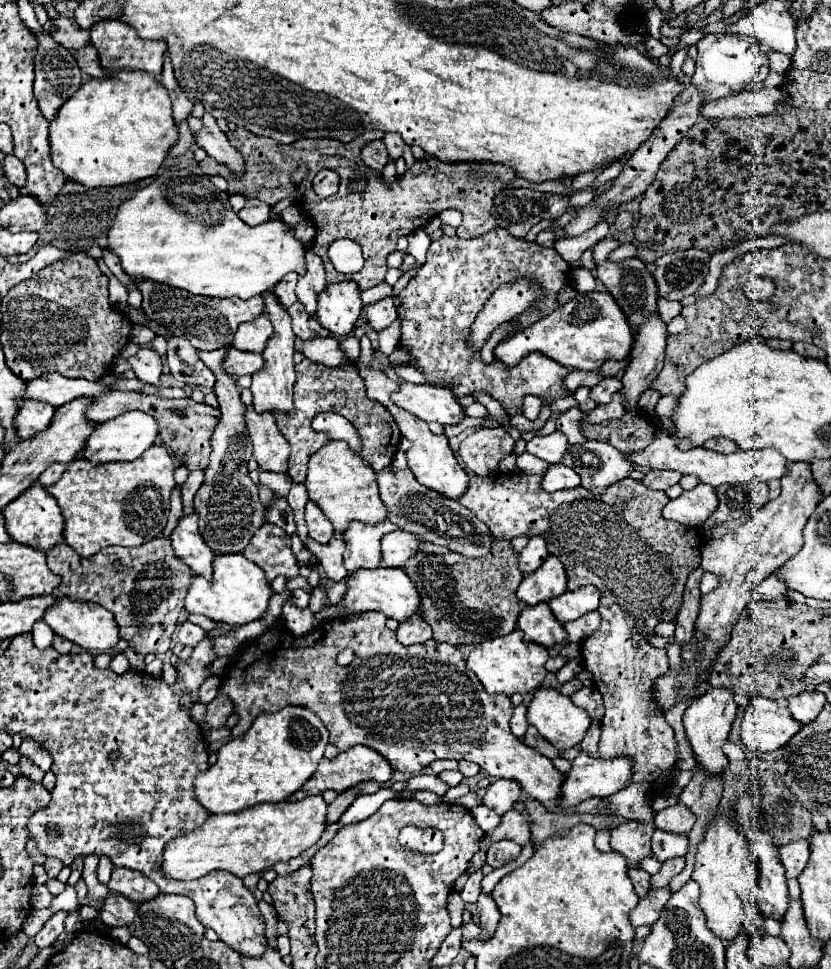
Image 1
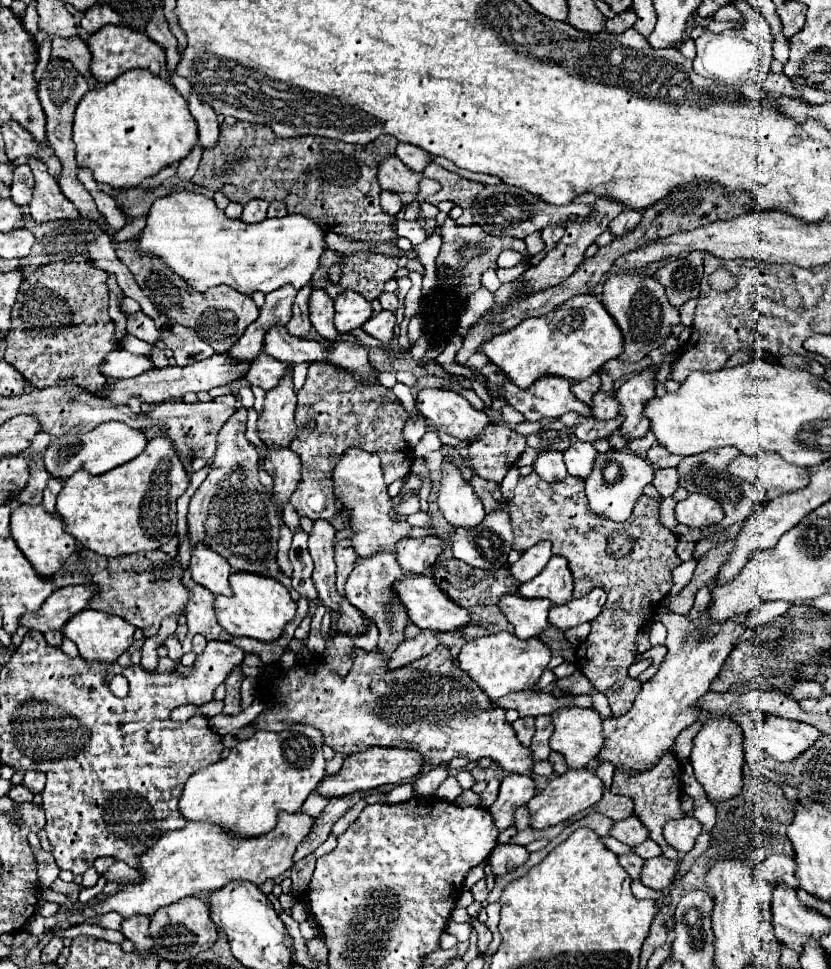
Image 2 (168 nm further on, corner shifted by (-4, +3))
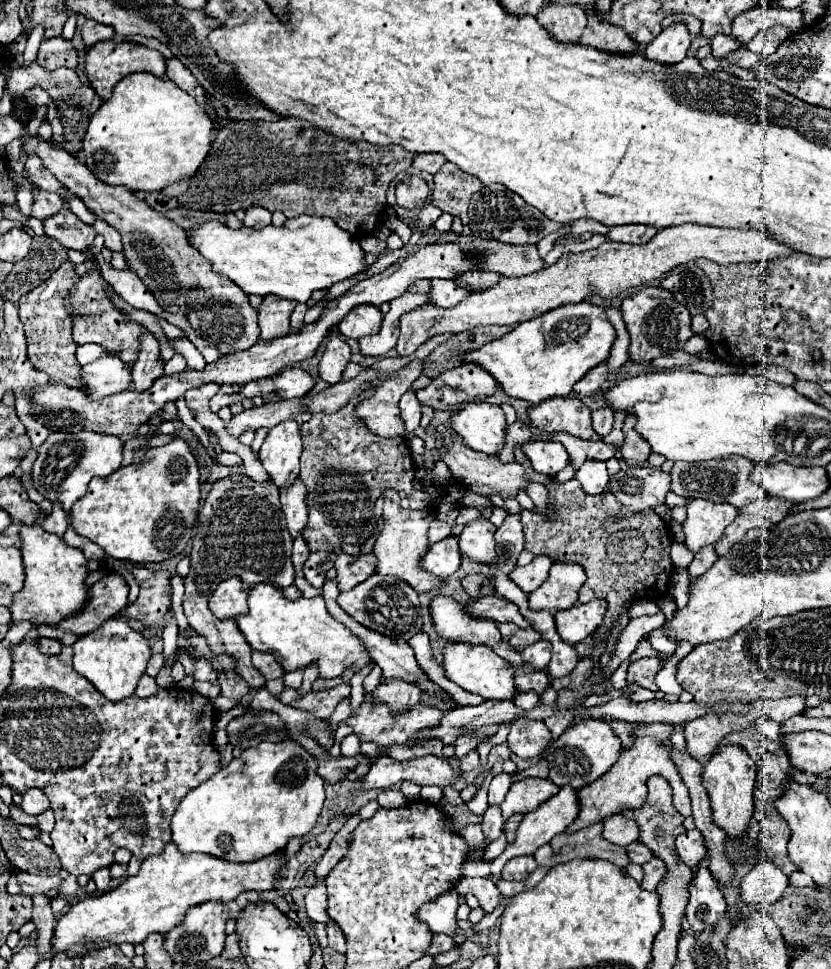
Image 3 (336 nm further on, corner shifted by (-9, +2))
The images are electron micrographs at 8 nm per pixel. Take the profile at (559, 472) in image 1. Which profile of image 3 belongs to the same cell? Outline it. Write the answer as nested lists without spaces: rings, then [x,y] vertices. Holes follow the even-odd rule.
[[[530,439],[528,443],[524,443],[522,451],[530,459],[536,473],[544,473],[544,475],[552,477],[554,473],[562,471],[568,465],[568,453],[566,453],[564,445],[560,445],[556,441]]]

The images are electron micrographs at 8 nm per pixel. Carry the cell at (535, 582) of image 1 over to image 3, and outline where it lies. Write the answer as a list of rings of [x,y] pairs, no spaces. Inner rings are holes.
[[[554,563],[548,579],[528,595],[530,609],[546,609],[550,613],[568,609],[578,603],[578,591],[586,581],[586,573],[576,563]]]

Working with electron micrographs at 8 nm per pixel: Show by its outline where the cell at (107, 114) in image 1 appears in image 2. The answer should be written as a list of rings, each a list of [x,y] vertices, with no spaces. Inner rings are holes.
[[[129,70],[125,74],[121,74],[119,78],[115,78],[113,82],[105,84],[103,88],[95,88],[95,90],[89,90],[87,96],[83,96],[83,102],[77,104],[77,110],[75,110],[75,120],[73,120],[73,142],[77,146],[77,164],[81,168],[87,168],[93,172],[93,178],[99,182],[99,184],[109,184],[111,188],[127,188],[127,186],[139,186],[145,178],[149,176],[155,176],[161,168],[169,166],[169,164],[177,164],[181,158],[185,158],[189,154],[189,150],[197,144],[197,126],[195,126],[195,120],[193,116],[189,114],[189,108],[187,108],[187,102],[183,100],[183,96],[175,90],[175,86],[171,86],[167,80],[151,74],[149,70]]]

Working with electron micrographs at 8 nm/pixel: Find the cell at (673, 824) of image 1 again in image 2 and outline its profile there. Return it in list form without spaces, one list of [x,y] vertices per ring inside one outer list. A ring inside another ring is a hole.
[[[683,816],[679,820],[669,820],[663,828],[663,836],[667,844],[677,848],[679,852],[689,852],[695,844],[695,838],[701,834],[703,826],[693,816]]]

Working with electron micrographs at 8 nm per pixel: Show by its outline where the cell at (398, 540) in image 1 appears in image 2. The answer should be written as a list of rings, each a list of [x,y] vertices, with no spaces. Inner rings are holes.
[[[437,536],[403,538],[395,548],[395,556],[405,572],[423,574],[427,568],[431,568],[437,562],[439,554],[443,552],[443,544],[445,542]]]

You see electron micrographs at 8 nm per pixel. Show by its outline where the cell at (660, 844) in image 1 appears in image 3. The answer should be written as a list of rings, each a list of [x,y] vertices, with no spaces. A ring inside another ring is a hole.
[[[634,841],[632,845],[628,845],[628,847],[626,847],[626,853],[628,853],[628,859],[630,859],[632,863],[640,863],[640,865],[652,859],[652,851],[646,849],[646,845],[642,845],[642,843],[638,843],[638,841]]]

